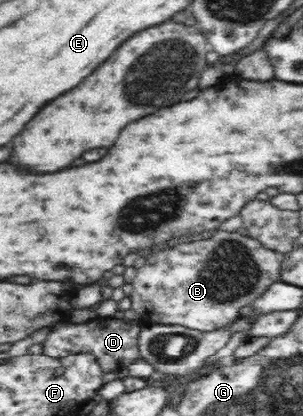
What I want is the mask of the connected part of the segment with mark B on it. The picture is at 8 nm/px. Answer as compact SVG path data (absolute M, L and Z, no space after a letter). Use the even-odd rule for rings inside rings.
M218 229L209 239L186 241L150 254L133 279L133 311L146 323L183 325L210 333L232 327L244 315L242 311L266 294L268 287L280 281L282 257L266 249L259 241L238 232Z

